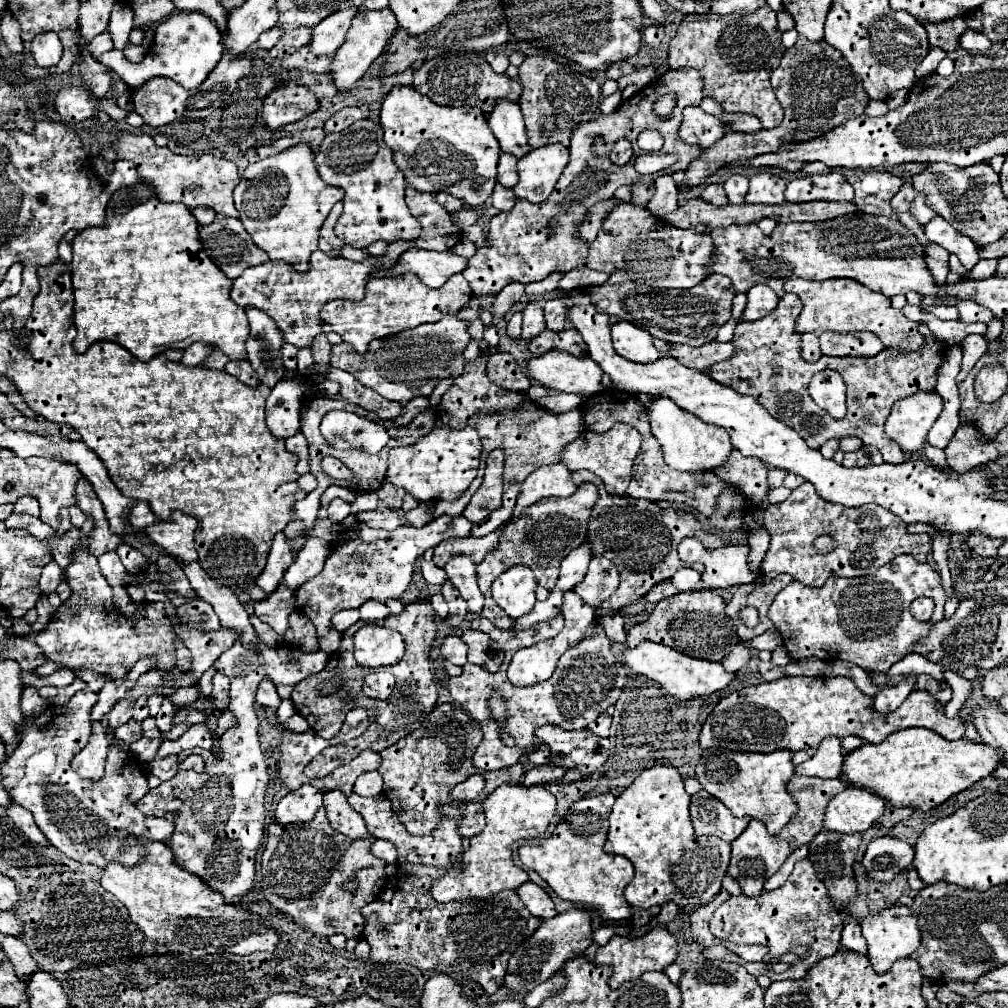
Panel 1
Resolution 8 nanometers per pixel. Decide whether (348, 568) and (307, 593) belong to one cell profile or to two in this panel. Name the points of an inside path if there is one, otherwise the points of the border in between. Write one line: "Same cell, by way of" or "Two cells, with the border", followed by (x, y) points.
Same cell, by way of (331, 576)

